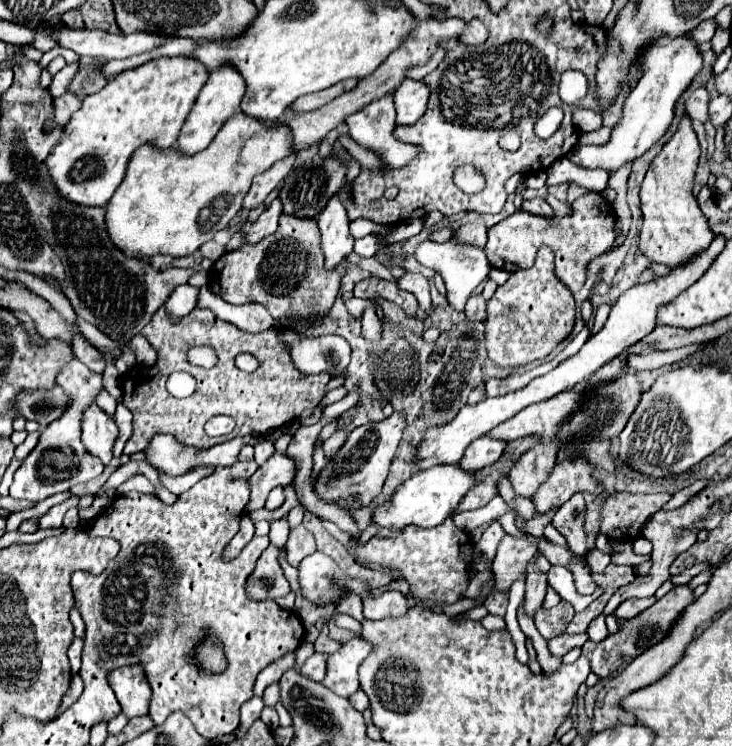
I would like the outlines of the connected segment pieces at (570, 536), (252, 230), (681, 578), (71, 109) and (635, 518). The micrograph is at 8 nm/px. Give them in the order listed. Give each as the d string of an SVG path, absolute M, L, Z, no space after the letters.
M575 493L567 503L563 503L553 517L553 525L567 539L571 549L579 557L586 554L584 517L585 501L581 493Z
M277 197L277 199L265 209L265 213L255 221L255 225L243 229L243 231L247 233L247 243L257 243L261 237L275 233L277 227L279 227L279 217L281 217L281 215L283 215L283 203L281 203L281 199Z
M701 563L701 565L695 565L695 567L691 567L691 569L687 569L683 573L679 575L671 576L671 581L674 585L685 585L687 584L697 573L701 573L701 571L705 571L709 565L707 563Z
M65 93L63 97L55 99L53 105L55 105L55 123L65 125L71 119L71 115L81 107L81 99L73 93Z
M611 493L601 503L599 533L613 541L633 541L649 519L649 497L631 493Z

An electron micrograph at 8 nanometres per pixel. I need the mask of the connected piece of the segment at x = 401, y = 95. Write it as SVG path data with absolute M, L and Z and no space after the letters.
M407 79L393 93L395 109L397 109L397 125L412 125L427 111L427 101L431 95L431 87L417 79Z

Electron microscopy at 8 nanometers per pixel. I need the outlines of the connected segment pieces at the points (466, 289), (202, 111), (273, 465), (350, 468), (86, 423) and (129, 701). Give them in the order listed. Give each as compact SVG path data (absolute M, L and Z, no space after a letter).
M449 239L447 243L437 243L437 241L423 241L417 251L415 257L421 265L441 273L445 285L447 285L447 303L455 309L455 311L463 311L467 299L471 297L473 289L487 277L491 265L487 263L487 257L483 255L481 247L465 247L459 245L455 239Z
M225 63L225 65L219 65L215 71L211 71L209 81L201 89L201 93L199 93L199 97L197 97L197 101L195 101L195 105L187 117L187 123L183 125L183 131L181 131L175 147L187 155L203 151L213 141L213 135L217 135L217 131L223 127L223 123L231 115L239 113L239 105L241 105L241 99L245 95L245 89L247 89L245 79L241 77L241 73L233 65L227 67L227 63Z
M273 453L249 479L251 479L251 497L245 507L247 513L261 509L265 505L265 499L269 491L275 485L289 485L295 475L295 463L283 455L283 453Z
M395 411L391 417L379 423L365 423L353 429L349 433L347 443L341 447L339 455L335 455L335 463L329 463L317 477L317 483L315 483L317 495L329 503L333 503L343 495L357 495L359 505L367 507L381 493L381 487L389 475L391 461L401 443L405 425L407 425L405 411Z
M91 403L83 411L81 421L81 439L87 451L97 455L105 465L111 461L113 453L113 441L117 439L117 425L111 415L107 415L103 409L99 409L95 403Z
M139 663L111 671L111 687L113 687L127 719L149 713L151 685Z

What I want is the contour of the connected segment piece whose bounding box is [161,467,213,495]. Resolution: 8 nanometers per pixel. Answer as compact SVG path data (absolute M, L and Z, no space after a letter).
M197 467L197 471L189 471L187 475L181 475L181 477L161 475L161 481L163 481L163 485L165 485L171 493L179 495L179 493L187 491L189 487L193 487L199 479L203 479L203 475L209 475L211 471L213 471L213 467Z

